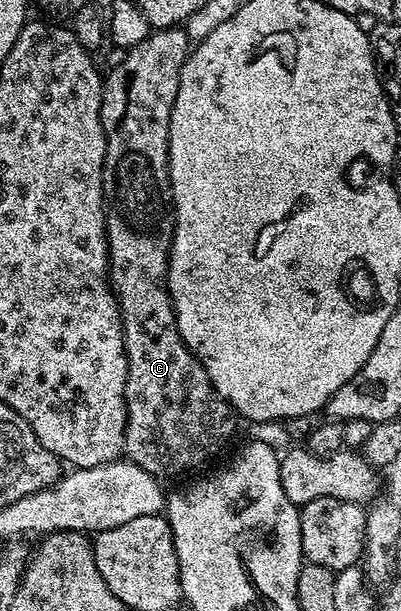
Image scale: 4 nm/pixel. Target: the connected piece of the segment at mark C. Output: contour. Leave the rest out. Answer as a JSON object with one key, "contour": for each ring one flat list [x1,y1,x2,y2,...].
{"contour":[[182,27,173,29,154,29,147,35,145,40,127,50,127,58,120,67,109,70,102,82,102,106,100,107,100,119,102,130,106,136,106,162,102,168,102,196,106,210,106,246,110,256,110,287,114,290,114,296,118,299,118,310,122,313,122,334,124,335,124,347,126,348,126,362,128,363,128,375,126,376,126,447,125,456,136,467,148,471,153,477,165,479,165,477,178,477,189,469,198,469,209,457,214,457,230,441,234,433,234,421,236,414,234,408,214,390,213,383,208,379,204,367,196,359,196,355,190,353,190,349,184,343,184,339,178,330,176,315,174,314,174,300,170,298,170,292,166,286,166,272,170,262,170,242,174,240,174,214,170,199,170,120,172,119,172,107,176,103,176,95,180,87,180,75,186,62,186,58,192,48,192,42,186,36,186,30]]}

